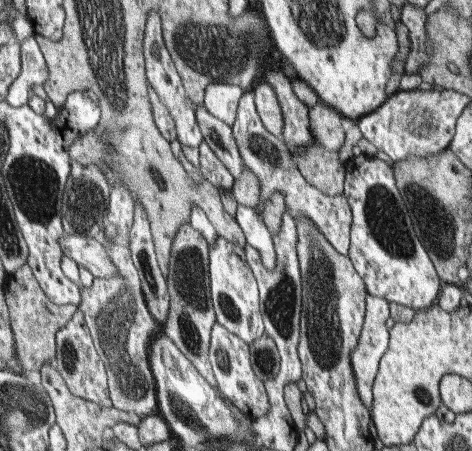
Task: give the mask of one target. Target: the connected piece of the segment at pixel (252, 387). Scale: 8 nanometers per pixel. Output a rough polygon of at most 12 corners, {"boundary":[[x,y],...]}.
{"boundary":[[216,323],[208,358],[219,392],[251,419],[270,411],[247,342]]}

